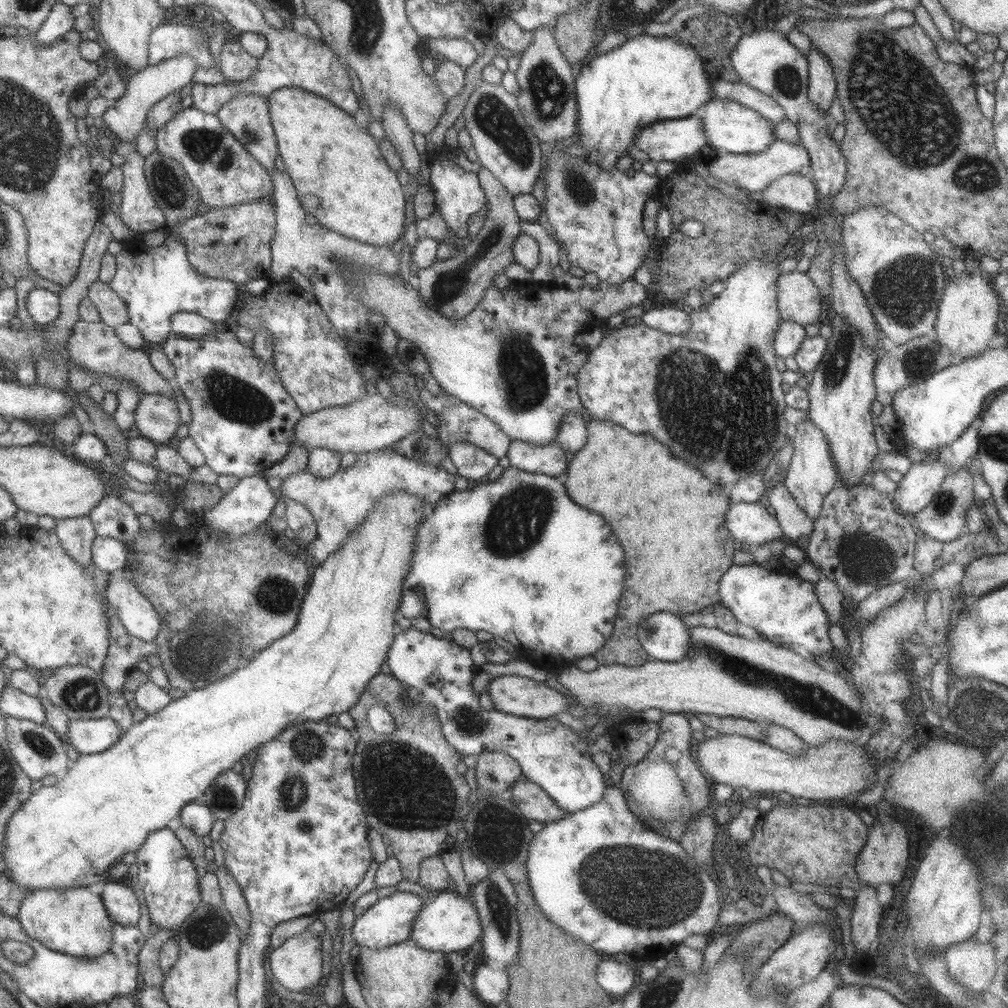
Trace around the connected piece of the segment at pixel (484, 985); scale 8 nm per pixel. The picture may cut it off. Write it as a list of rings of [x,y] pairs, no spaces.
[[[480,961],[472,973],[472,978],[472,992],[485,1006],[494,1007],[503,1001],[508,993],[508,974],[480,966]]]

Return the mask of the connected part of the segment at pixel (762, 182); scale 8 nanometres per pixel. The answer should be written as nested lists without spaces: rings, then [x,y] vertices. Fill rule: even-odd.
[[[776,137],[772,140],[767,150],[763,152],[753,152],[745,154],[726,153],[724,156],[716,156],[712,159],[706,159],[705,162],[708,176],[719,178],[723,182],[744,189],[746,192],[761,192],[767,188],[774,180],[777,180],[784,174],[800,174],[801,176],[809,175],[810,160],[808,152],[800,143],[793,145],[780,141]]]

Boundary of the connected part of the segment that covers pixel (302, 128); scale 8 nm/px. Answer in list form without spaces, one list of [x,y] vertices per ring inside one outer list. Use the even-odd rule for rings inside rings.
[[[283,87],[272,91],[271,94],[266,96],[267,99],[267,114],[269,122],[272,124],[272,129],[275,135],[276,145],[278,153],[280,154],[284,170],[292,180],[296,195],[300,200],[301,206],[304,208],[306,214],[313,215],[317,220],[318,224],[325,227],[329,231],[336,232],[341,236],[358,240],[364,244],[371,244],[371,246],[391,246],[395,244],[394,240],[399,238],[400,232],[402,231],[402,224],[405,220],[405,194],[401,193],[401,184],[395,177],[393,172],[382,157],[381,151],[378,147],[378,142],[375,142],[373,137],[368,133],[365,128],[361,128],[355,124],[353,115],[347,114],[344,110],[337,108],[334,104],[331,104],[325,98],[317,96],[316,94],[307,92],[306,90],[297,87]]]

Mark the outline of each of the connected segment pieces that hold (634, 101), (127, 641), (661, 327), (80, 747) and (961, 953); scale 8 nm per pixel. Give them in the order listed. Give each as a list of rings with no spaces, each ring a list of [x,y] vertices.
[[[640,34],[628,38],[617,48],[592,56],[579,69],[574,82],[577,118],[576,134],[579,144],[587,150],[584,159],[603,170],[613,170],[615,162],[625,154],[637,155],[634,140],[638,130],[658,120],[669,120],[693,115],[704,102],[711,100],[710,78],[703,68],[695,49],[674,38],[659,38]]]
[[[108,603],[104,606],[108,622],[108,641],[100,679],[108,694],[115,694],[125,691],[123,689],[125,676],[135,668],[138,661],[145,660],[148,654],[155,656],[158,654],[154,641],[145,642],[131,636],[120,623],[115,609]]]
[[[653,308],[641,315],[644,326],[670,335],[689,332],[691,328],[690,317],[683,310],[669,308]]]
[[[108,716],[100,719],[68,719],[66,743],[80,755],[101,753],[115,744],[122,733],[123,730]]]
[[[971,935],[964,941],[953,943],[942,953],[946,960],[949,976],[970,993],[980,993],[989,989],[995,972],[993,944],[980,943]]]

